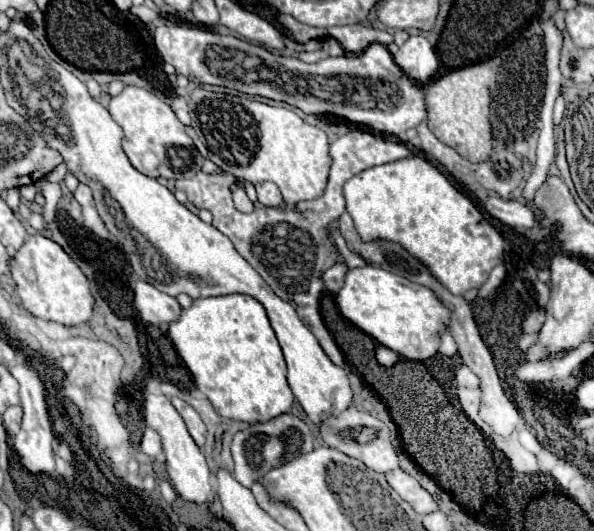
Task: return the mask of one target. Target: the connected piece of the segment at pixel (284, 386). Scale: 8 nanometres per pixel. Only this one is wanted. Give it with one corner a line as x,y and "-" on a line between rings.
246,294
198,298
188,310
182,310
180,320
170,324
168,336
172,338
174,348
194,376
196,386
208,396
220,416
254,424
262,420
272,420
292,408
294,394
286,382
284,354
280,350
280,344
276,342
276,332
268,322
266,310
256,298

